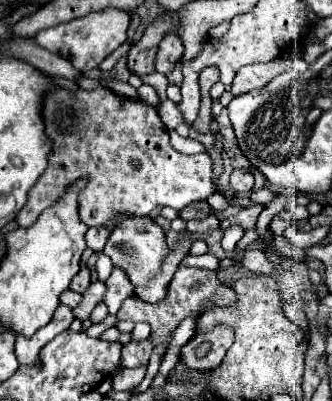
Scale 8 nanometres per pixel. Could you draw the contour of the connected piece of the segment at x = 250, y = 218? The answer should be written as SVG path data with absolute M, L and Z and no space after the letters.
M265 205L245 207L245 209L241 209L237 215L229 217L229 219L223 219L223 221L221 221L221 229L227 229L231 223L239 223L239 225L243 225L245 229L251 229L251 227L257 223L257 217L259 217L259 213L261 213L263 209L265 209Z

